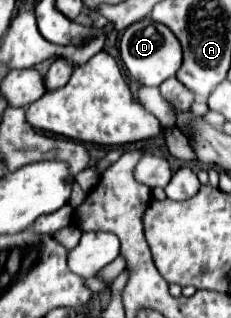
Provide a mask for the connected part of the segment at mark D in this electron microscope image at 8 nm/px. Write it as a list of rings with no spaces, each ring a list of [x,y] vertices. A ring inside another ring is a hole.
[[[150,17],[132,23],[122,31],[120,37],[120,57],[128,69],[128,75],[148,87],[158,87],[168,77],[174,77],[178,67],[182,65],[182,47],[176,35],[162,23],[152,21]]]

